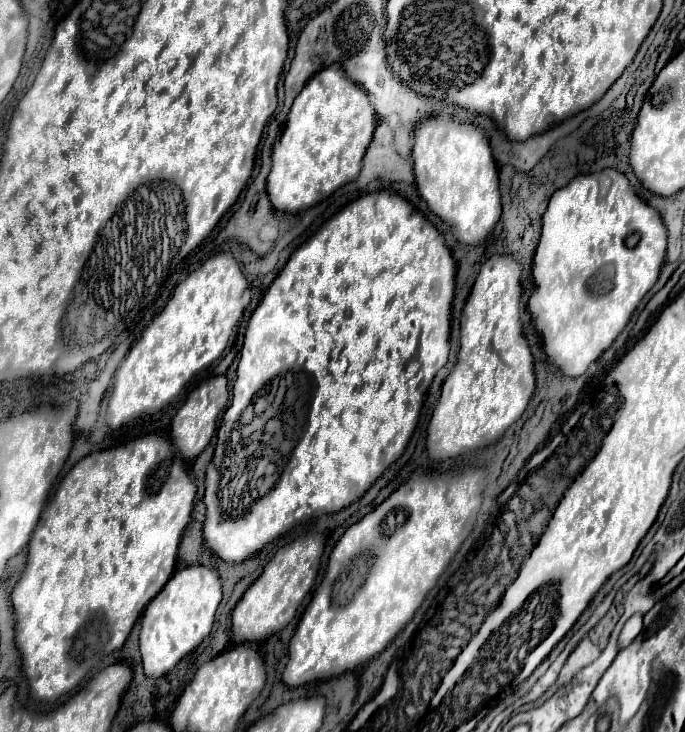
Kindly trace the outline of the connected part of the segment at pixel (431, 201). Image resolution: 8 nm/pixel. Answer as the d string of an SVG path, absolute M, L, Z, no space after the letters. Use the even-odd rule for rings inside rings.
M443 114L431 116L417 124L415 146L413 146L411 156L415 162L415 180L417 180L419 194L429 204L429 208L451 226L451 230L459 242L463 242L467 246L475 246L475 244L483 242L501 218L499 174L497 174L497 164L493 160L491 146L489 146L485 132L481 132L479 128L473 128L465 122L459 122L455 118L443 116Z

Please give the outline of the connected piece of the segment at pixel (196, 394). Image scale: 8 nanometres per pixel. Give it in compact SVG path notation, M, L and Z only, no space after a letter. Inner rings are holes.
M213 376L207 382L203 382L201 386L197 386L189 398L185 400L185 404L179 408L179 412L175 414L173 422L171 422L171 436L173 436L173 444L177 446L179 454L187 460L195 460L211 442L215 430L217 430L217 420L219 414L225 410L229 400L229 388L227 388L227 376Z

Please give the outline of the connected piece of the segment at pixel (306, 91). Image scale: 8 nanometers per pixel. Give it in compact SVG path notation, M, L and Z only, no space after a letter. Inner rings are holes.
M337 66L317 72L295 98L281 140L273 146L267 194L275 210L303 212L329 198L343 184L355 180L373 132L375 112L365 90L351 82Z

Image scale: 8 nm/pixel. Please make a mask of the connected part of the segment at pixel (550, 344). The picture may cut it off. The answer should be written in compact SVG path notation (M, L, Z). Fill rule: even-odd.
M607 168L587 176L577 176L565 188L559 188L551 196L549 206L543 214L543 232L533 258L535 290L527 302L527 310L533 316L533 324L543 336L547 362L569 378L585 374L585 370L595 360L599 360L601 354L623 332L643 296L657 282L659 270L665 260L665 250L667 228L659 212L645 204L633 192L625 174L617 172L615 168ZM635 232L641 236L641 240L635 248L627 248L625 240L629 234Z

